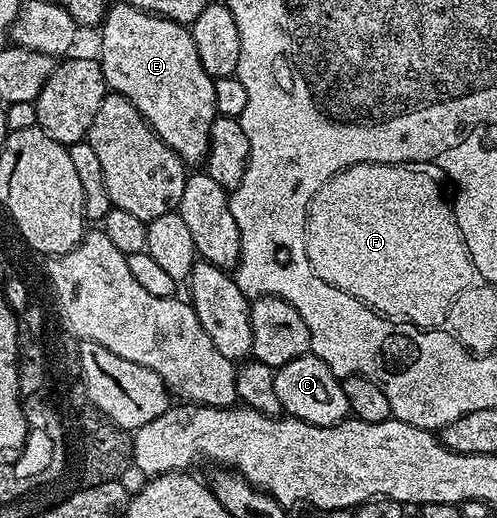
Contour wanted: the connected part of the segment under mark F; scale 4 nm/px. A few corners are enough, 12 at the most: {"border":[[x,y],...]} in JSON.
{"border":[[356,163],[314,193],[311,269],[437,329],[475,279],[436,184]]}

